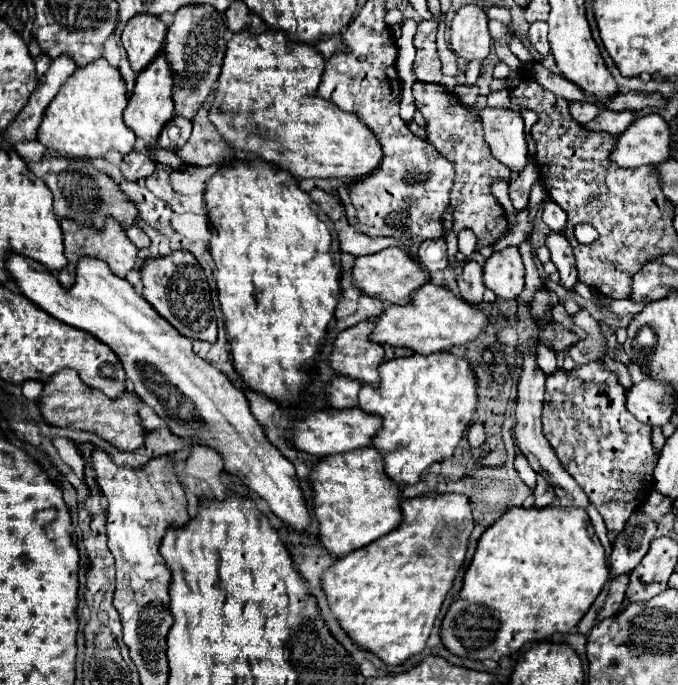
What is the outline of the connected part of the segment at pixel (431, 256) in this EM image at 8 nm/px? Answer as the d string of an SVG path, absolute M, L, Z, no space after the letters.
M444 238L422 242L420 250L418 250L418 260L428 272L444 270L448 266L448 254L446 254Z

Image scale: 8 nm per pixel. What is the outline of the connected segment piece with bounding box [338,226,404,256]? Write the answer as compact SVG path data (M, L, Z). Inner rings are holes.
M344 226L338 230L338 242L340 242L340 250L354 254L354 256L364 256L364 254L376 254L388 246L400 246L404 248L404 244L400 240L394 238L370 238L358 230L354 230L352 226Z

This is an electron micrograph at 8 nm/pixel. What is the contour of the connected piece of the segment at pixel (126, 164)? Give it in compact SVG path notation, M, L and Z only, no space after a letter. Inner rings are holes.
M146 150L144 152L130 152L130 154L126 154L122 164L120 164L120 170L122 170L124 178L132 180L132 182L148 178L154 172L154 168L156 168L156 164L150 160Z

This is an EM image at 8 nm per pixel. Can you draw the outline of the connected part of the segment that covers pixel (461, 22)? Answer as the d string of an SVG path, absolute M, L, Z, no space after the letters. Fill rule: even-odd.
M462 6L450 24L452 50L464 60L486 60L492 38L488 34L488 16L480 6Z

